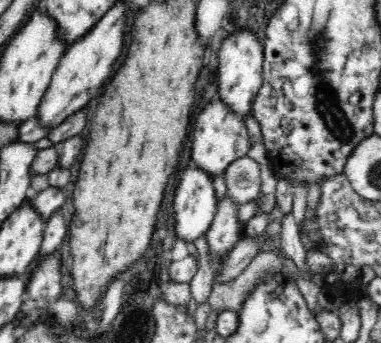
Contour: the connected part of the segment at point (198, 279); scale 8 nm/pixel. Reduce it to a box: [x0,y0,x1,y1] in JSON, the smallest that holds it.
[190,236,214,304]

